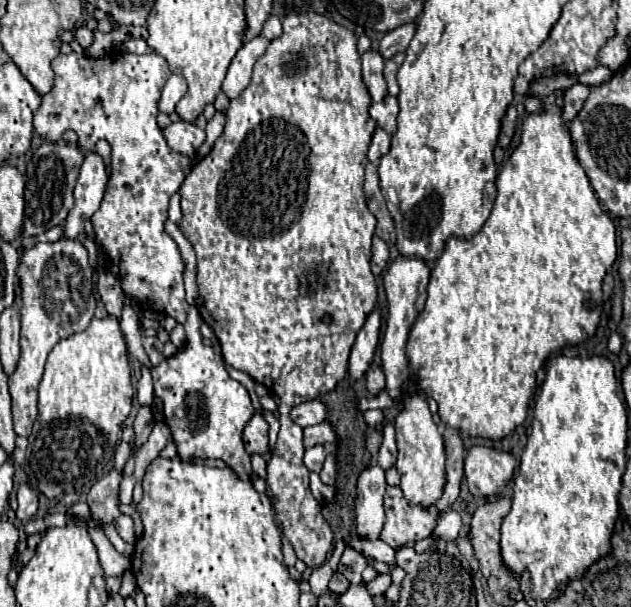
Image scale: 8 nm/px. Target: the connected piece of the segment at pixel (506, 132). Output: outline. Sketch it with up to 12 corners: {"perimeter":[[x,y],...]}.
{"perimeter":[[509,106],[499,132],[499,146],[507,148],[517,124],[517,110]]}

